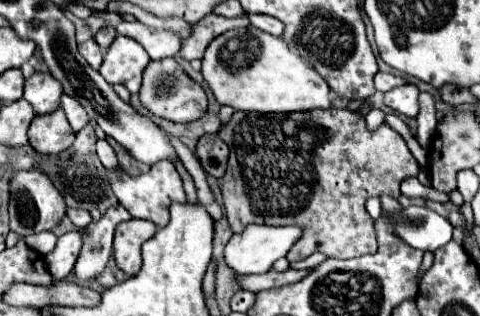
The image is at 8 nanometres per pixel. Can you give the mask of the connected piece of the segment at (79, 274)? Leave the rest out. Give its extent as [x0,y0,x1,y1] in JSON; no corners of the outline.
[73,205,129,281]

